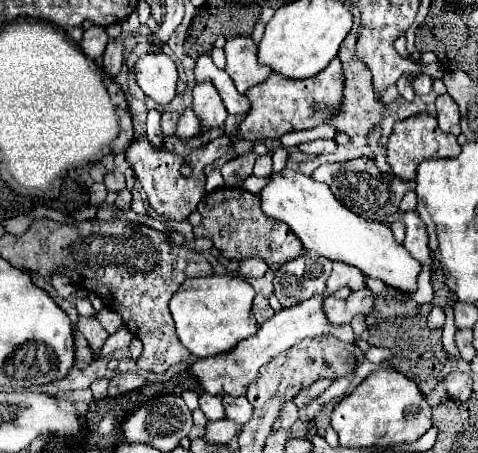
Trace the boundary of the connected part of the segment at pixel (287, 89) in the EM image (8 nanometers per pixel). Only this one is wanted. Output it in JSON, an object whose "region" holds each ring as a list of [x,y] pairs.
{"region":[[[334,58],[328,64],[328,68],[322,70],[320,74],[304,80],[292,80],[274,72],[268,78],[268,86],[256,86],[256,92],[246,94],[252,102],[252,110],[242,120],[238,134],[250,140],[266,140],[266,138],[276,140],[288,132],[308,130],[318,124],[324,124],[334,114],[338,114],[342,100],[342,84],[344,84],[344,74],[338,58]]]}

